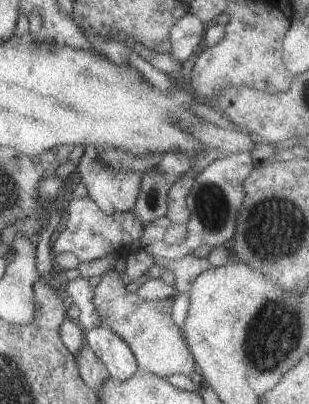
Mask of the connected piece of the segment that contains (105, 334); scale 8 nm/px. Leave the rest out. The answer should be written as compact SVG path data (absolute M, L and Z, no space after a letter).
M102 324L84 333L84 343L102 360L110 376L116 380L128 380L137 374L139 366L130 347L113 330Z

